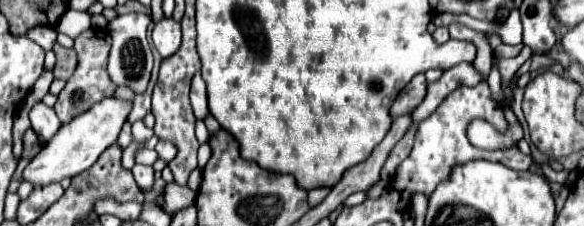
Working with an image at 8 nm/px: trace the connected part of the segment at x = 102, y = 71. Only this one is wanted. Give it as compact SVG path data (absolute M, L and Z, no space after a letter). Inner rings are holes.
M88 29L80 37L74 39L74 51L78 53L78 67L74 75L66 81L66 87L60 91L58 101L54 105L56 115L60 117L62 123L70 123L74 117L86 113L94 103L112 97L114 85L110 83L110 77L106 75L106 55L110 51L110 35L106 29Z

